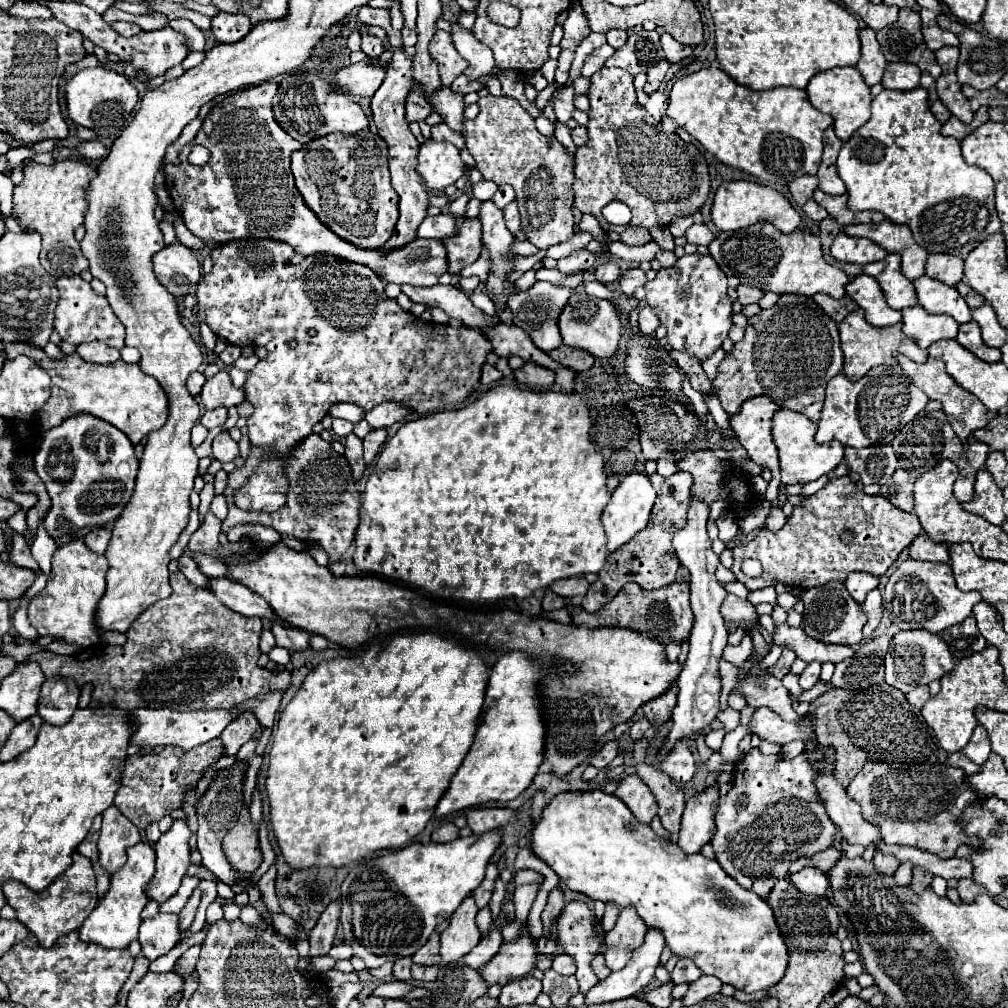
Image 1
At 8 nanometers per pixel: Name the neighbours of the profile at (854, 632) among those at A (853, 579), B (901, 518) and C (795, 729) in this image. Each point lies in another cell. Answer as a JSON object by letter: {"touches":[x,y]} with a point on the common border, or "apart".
{"A":{"touches":[850,594]},"B":{"touches":[822,584]},"C":"apart"}

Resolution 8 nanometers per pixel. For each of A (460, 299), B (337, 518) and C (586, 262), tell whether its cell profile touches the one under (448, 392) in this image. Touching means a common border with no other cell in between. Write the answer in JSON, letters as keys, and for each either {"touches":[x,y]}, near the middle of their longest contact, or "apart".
{"A":{"touches":[473,327]},"B":{"touches":[254,472]},"C":"apart"}

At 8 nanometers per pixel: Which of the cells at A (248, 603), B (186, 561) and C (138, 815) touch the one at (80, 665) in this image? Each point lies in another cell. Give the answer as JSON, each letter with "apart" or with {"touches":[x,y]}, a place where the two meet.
{"A":{"touches":[230,608]},"B":{"touches":[192,582]},"C":{"touches":[221,745]}}

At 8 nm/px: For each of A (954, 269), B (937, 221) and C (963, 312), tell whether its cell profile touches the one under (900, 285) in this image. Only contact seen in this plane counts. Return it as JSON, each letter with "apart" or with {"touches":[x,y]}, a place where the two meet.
{"A":"apart","B":"apart","C":{"touches":[915,292]}}

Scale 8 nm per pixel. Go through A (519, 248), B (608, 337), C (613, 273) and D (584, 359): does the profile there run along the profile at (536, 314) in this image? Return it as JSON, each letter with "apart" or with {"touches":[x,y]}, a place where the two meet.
{"A":"apart","B":{"touches":[559,315]},"C":"apart","D":{"touches":[554,348]}}

